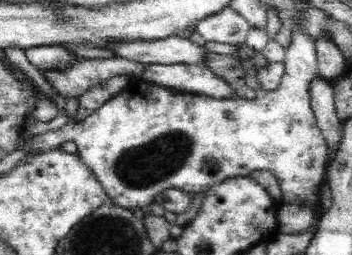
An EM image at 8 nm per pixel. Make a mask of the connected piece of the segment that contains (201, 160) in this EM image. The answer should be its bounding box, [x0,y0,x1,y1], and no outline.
[18,33,331,213]

